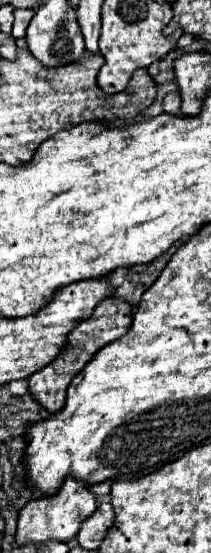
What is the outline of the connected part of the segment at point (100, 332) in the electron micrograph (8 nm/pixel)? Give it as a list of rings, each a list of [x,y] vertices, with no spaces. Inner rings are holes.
[[[109,296],[105,300],[101,300],[97,304],[97,308],[93,310],[93,316],[89,320],[83,320],[69,336],[67,336],[67,346],[63,346],[63,350],[59,352],[59,356],[47,364],[45,368],[41,368],[39,372],[31,374],[27,378],[29,382],[29,392],[31,396],[47,410],[47,412],[57,412],[63,408],[65,404],[65,392],[67,392],[67,386],[69,382],[73,380],[73,376],[77,372],[83,370],[83,366],[93,358],[93,354],[103,348],[105,344],[125,336],[125,332],[129,330],[131,326],[131,320],[133,320],[133,306],[129,306],[129,302],[121,300],[121,298],[115,298],[115,296]]]

